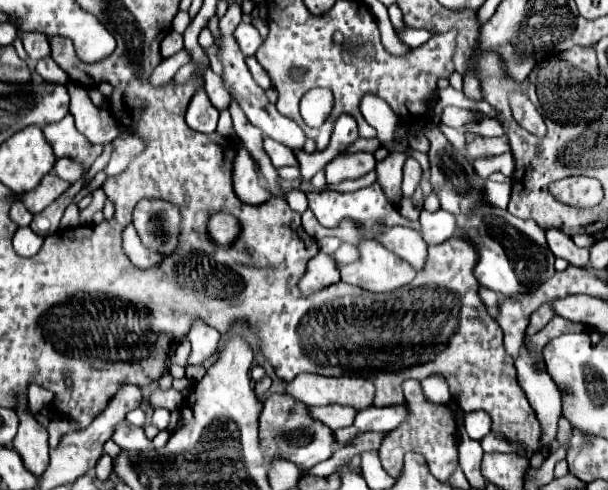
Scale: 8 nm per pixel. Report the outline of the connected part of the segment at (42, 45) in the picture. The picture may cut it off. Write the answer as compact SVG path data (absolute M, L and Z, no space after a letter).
M23 33L21 39L23 39L27 55L33 61L39 61L39 59L43 59L43 57L47 57L51 53L49 41L47 41L47 37L43 33Z

